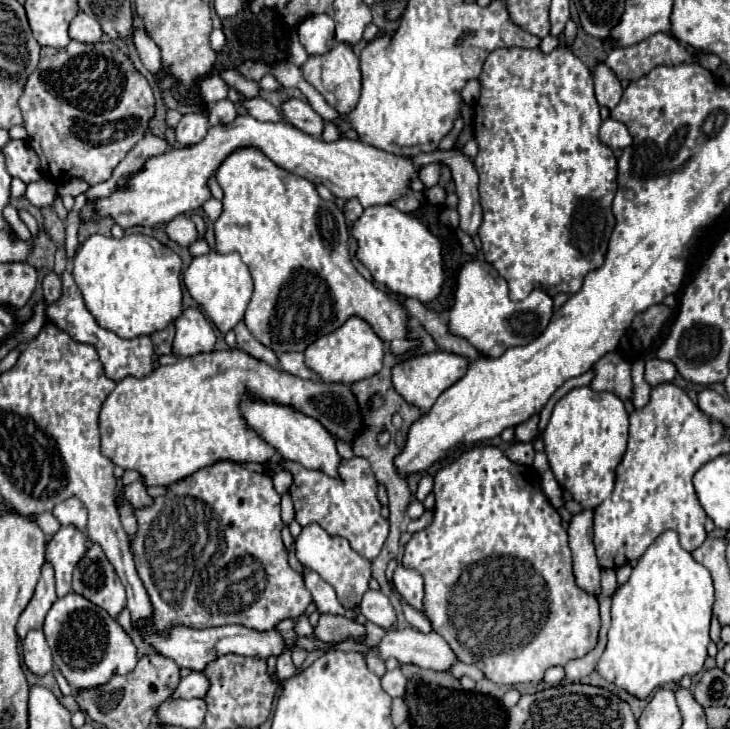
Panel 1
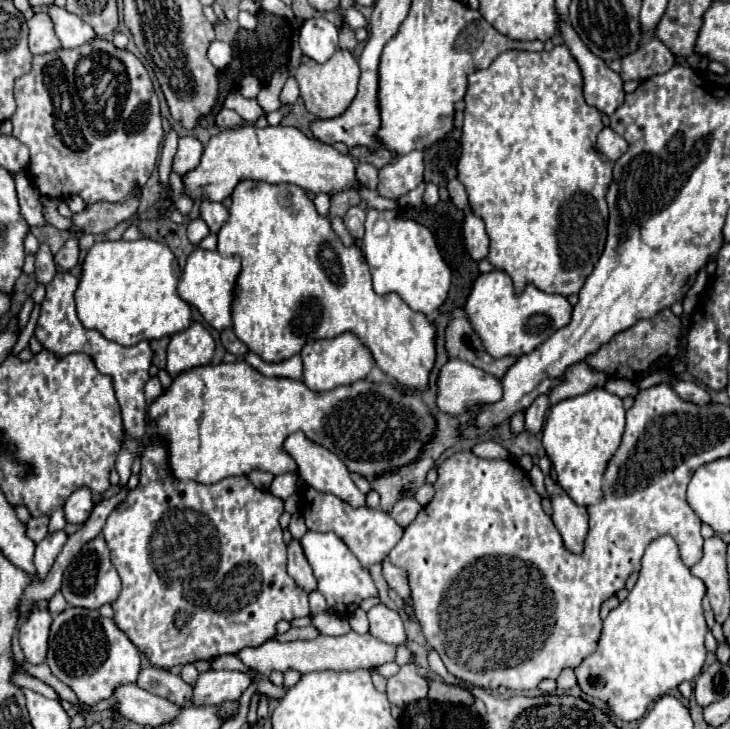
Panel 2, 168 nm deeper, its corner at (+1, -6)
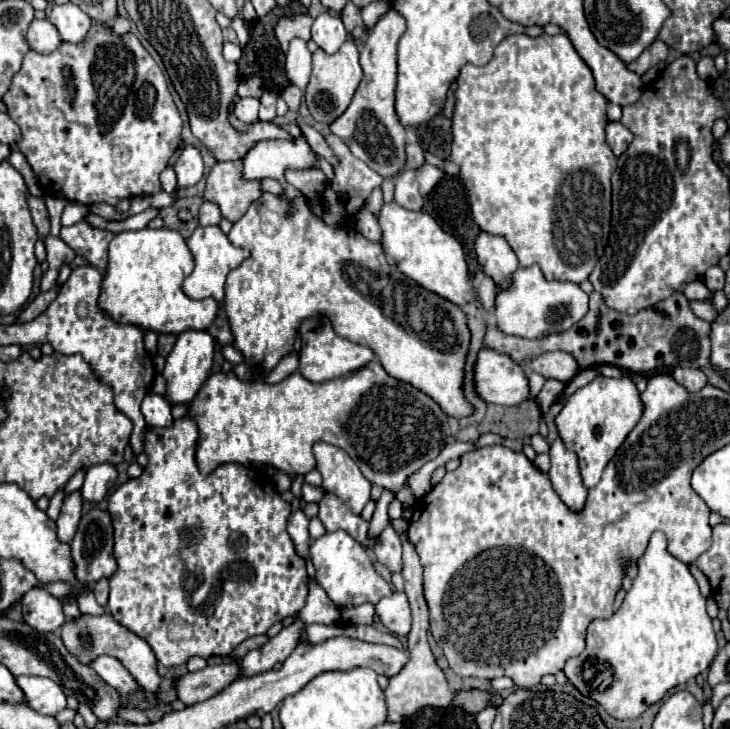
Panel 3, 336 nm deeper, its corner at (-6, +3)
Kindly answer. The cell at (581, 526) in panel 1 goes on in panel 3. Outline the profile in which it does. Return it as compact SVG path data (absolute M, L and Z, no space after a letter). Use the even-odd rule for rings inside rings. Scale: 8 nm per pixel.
M557 437L551 443L549 457L551 457L549 477L551 477L553 489L557 491L557 495L569 509L573 509L573 511L583 509L585 499L587 499L587 489L585 489L581 473L579 473L577 453L573 449L565 447L561 437Z

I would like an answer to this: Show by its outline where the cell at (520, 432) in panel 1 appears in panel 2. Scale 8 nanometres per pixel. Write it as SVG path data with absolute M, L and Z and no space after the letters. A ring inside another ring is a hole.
M538 396L532 406L526 410L526 432L528 434L538 434L544 426L546 412L548 412L548 396Z

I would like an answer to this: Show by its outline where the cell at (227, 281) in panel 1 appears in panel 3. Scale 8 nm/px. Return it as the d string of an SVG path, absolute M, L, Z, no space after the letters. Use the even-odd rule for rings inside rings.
M199 225L193 235L189 237L187 241L193 257L195 257L195 269L193 273L185 279L183 283L183 291L187 297L191 299L205 299L205 297L213 297L217 299L219 303L223 303L223 295L225 295L225 277L231 269L239 267L245 259L247 259L247 251L245 249L239 249L239 247L233 247L227 239L227 235L217 227L217 225L211 225L211 227L203 227Z

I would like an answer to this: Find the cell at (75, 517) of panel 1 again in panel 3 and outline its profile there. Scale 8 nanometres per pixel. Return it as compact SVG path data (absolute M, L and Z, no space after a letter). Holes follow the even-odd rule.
M93 465L85 475L81 495L85 501L99 503L107 495L107 491L113 487L115 481L117 481L115 465Z

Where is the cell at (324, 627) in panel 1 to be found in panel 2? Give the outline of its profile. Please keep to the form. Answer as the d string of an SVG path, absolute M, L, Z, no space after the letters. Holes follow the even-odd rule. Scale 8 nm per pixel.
M306 626L306 628L290 628L286 634L276 634L278 640L314 640L320 632L316 626Z

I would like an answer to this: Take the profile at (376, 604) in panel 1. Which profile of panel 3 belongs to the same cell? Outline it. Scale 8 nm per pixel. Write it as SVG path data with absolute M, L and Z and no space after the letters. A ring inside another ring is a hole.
M395 591L393 595L383 597L375 609L389 633L407 635L411 631L411 609L405 593Z

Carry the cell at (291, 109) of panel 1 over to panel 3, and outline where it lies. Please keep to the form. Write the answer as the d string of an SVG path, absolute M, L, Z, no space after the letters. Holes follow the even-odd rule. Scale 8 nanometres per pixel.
M389 9L371 29L363 51L361 69L363 79L347 111L331 123L331 133L347 143L351 153L365 161L381 177L397 177L405 167L405 127L395 113L395 85L397 85L397 43L405 33L405 19Z

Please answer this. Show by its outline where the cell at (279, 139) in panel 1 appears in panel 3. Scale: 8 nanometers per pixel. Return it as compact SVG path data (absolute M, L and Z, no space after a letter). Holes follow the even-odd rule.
M301 135L295 141L261 141L243 157L243 177L245 179L277 179L289 201L303 194L288 184L283 173L287 167L307 169L315 167L317 157L311 151L307 139Z

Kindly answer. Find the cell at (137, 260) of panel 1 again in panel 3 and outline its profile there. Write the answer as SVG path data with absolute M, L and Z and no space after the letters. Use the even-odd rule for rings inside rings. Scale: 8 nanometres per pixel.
M145 227L141 231L123 231L113 237L109 243L109 267L103 275L103 287L99 297L99 307L109 313L117 323L139 325L143 329L151 329L155 333L173 333L179 335L187 329L209 329L215 321L221 305L215 299L189 299L183 293L183 281L193 271L193 255L187 247L187 241L179 231L171 229L151 229Z

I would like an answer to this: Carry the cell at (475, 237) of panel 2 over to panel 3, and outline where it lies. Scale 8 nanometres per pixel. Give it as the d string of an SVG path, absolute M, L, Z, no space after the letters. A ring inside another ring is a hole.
M481 233L475 241L475 253L483 273L489 275L499 289L509 289L519 263L507 241L503 237Z

